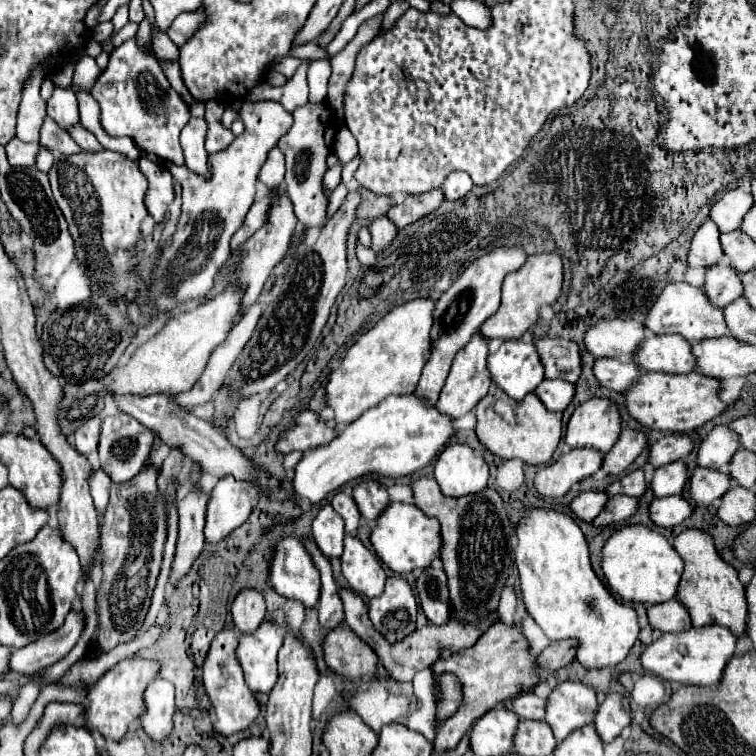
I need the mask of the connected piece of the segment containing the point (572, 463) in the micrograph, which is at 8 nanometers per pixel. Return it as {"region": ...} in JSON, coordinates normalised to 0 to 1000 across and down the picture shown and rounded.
{"region":[[[758,593],[742,601],[739,608],[724,619],[716,619],[708,632],[708,646],[718,656],[745,656],[753,646],[787,627],[795,619],[798,601],[784,593]]]}

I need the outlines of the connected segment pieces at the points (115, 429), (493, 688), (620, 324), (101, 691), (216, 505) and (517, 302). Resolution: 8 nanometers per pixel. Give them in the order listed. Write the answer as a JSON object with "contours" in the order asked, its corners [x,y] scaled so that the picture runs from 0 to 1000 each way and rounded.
{"contours":[[[[155,545],[152,550],[142,550],[136,553],[134,561],[134,577],[131,577],[131,608],[134,608],[134,622],[144,627],[144,632],[152,640],[168,638],[173,635],[192,614],[200,587],[202,587],[202,571],[192,569],[192,563],[187,563],[187,558],[181,558],[176,550],[165,548],[165,545]]],[[[663,820],[652,823],[647,833],[631,847],[631,854],[623,854],[620,860],[610,860],[610,865],[599,865],[589,873],[578,873],[573,886],[578,892],[583,889],[599,889],[612,905],[612,931],[610,937],[591,950],[581,963],[578,963],[578,976],[575,976],[575,989],[597,992],[602,984],[610,979],[610,974],[620,966],[620,960],[639,947],[644,939],[655,934],[655,929],[679,923],[694,913],[702,913],[713,902],[713,881],[710,870],[702,865],[700,849],[684,825],[668,825]]],[[[792,423],[776,442],[774,458],[787,474],[813,474],[821,479],[837,478],[843,458],[856,447],[851,426],[843,423]]],[[[168,870],[152,878],[126,907],[118,910],[118,931],[110,944],[115,952],[115,963],[131,966],[139,976],[147,974],[149,979],[160,979],[168,966],[181,955],[181,950],[187,950],[187,939],[192,939],[192,907],[197,907],[197,902],[210,894],[210,886],[213,878],[208,873],[192,870]]],[[[308,630],[292,632],[274,667],[274,693],[271,693],[271,720],[290,720],[311,698],[316,698],[340,667],[343,648],[329,640],[311,635]]],[[[729,333],[729,336],[700,339],[692,354],[676,360],[668,368],[663,386],[663,405],[657,415],[647,421],[647,426],[639,426],[636,442],[642,447],[668,447],[668,450],[689,447],[713,423],[713,407],[731,405],[739,397],[739,392],[745,389],[745,370],[747,370],[747,357],[739,336]]]]}

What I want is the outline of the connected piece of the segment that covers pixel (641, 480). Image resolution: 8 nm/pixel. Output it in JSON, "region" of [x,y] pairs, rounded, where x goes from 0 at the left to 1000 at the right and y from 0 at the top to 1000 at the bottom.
{"region":[[[843,619],[837,622],[835,627],[827,627],[824,632],[813,635],[808,643],[803,643],[803,651],[806,656],[813,656],[813,653],[829,653],[829,656],[851,656],[856,648],[856,635],[853,635],[853,624],[851,619]]]}

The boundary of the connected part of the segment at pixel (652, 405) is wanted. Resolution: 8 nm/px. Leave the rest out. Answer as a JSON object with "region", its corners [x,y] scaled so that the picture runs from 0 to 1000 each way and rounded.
{"region":[[[925,492],[911,495],[853,495],[829,519],[829,542],[853,566],[888,569],[888,571],[914,571],[946,550],[956,548],[967,532],[954,526],[954,503],[938,500]]]}

